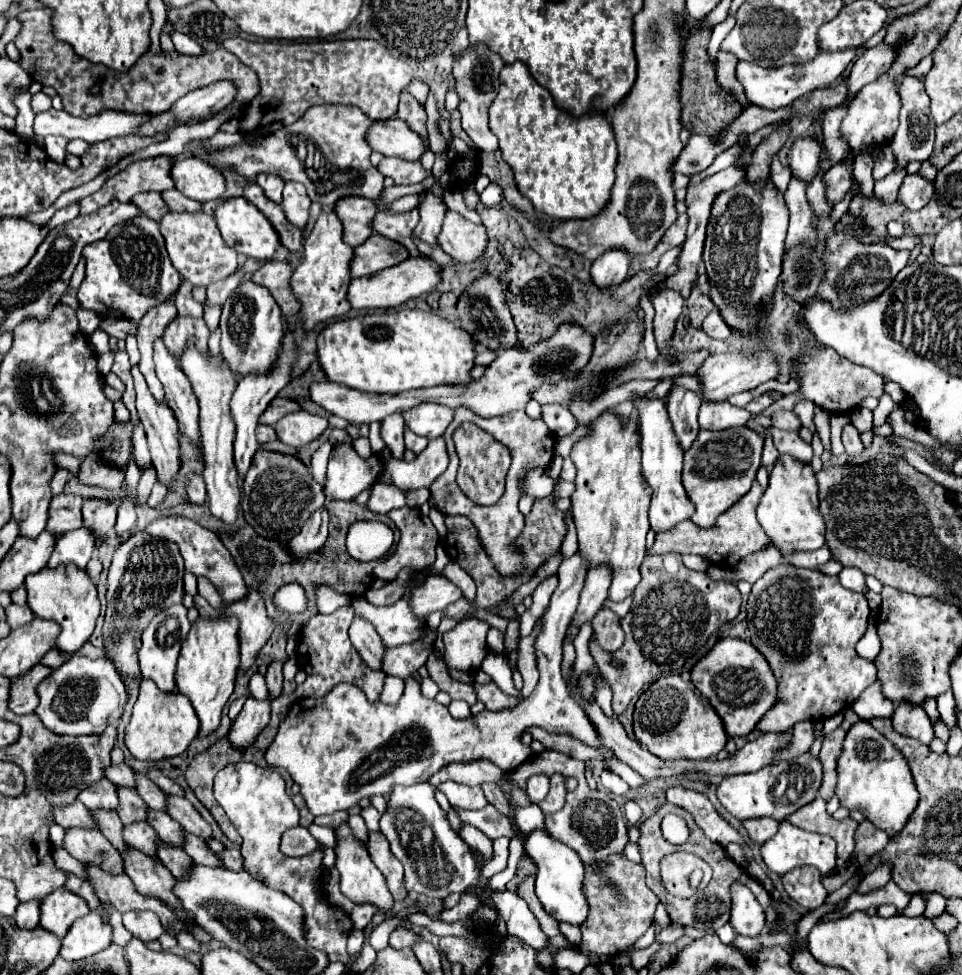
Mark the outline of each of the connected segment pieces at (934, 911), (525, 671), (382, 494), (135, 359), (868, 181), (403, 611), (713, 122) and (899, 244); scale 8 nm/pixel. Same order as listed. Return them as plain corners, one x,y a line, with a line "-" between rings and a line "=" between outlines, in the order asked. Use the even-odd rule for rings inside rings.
930,896
930,898
928,898
926,916
932,920
932,918
940,916
942,912
944,912
944,898
942,898
942,896
=
536,630
528,638
520,638
520,642
518,642
518,670
524,678
524,688
520,690
520,694
524,698
530,696
530,692
534,690
534,686
538,682
538,670
536,670
534,646
532,646
534,638
536,638
=
374,484
372,488
372,496
368,500
368,508
380,514
386,514
394,508
404,508
406,500
404,500
404,492
396,486
384,486
384,484
=
130,335
126,338
125,350
129,356
131,366
138,364
140,360
140,351
137,345
137,339
135,336
=
870,154
856,156
856,162
854,162
854,178
860,184
860,196
866,196
866,198
874,194
872,168
874,168
874,160
872,160
=
408,586
406,596
402,596
392,606
375,607
364,598
353,600
351,606
354,608
355,614
360,615
360,618
374,624
376,632
380,634
380,638
384,640
386,646
408,644
426,634
426,624
418,622
412,616
412,610
408,606
410,590
412,590
412,586
=
710,30
700,32
700,36
694,36
692,42
686,44
686,56
684,56
684,76
682,76
682,90
680,90
680,124
682,128
690,130
692,134
706,134
714,140
720,140
726,132
726,128
742,114
742,106
726,94
716,82
714,64
708,60
706,46
710,40
=
886,236
886,242
892,246
892,248
896,248
896,250
902,250
902,248
906,248
906,250
912,250
912,248
916,248
918,244
920,244
920,236
902,236
900,240
892,240
890,236

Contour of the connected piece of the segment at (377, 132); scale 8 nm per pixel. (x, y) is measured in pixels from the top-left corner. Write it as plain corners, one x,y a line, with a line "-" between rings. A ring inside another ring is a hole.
396,118
376,120
366,132
366,142
374,152
404,160
418,160
424,152
420,136

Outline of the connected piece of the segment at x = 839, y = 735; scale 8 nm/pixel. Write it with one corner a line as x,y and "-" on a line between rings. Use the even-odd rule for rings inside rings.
852,708
844,710
844,722
842,722
836,730
832,730
830,734
826,734
824,740
822,740
822,750
820,750
822,772
836,770
836,787
838,783
837,760
838,756
840,756
840,746
842,746
842,740
844,740
844,736
846,736
850,724
856,722
856,720
860,720
860,718
852,712

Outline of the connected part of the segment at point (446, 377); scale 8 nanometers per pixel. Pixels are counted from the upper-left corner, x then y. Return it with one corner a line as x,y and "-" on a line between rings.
422,310
366,314
328,324
318,336
318,360
332,382
372,394
426,386
468,386
476,360
476,338
446,318

